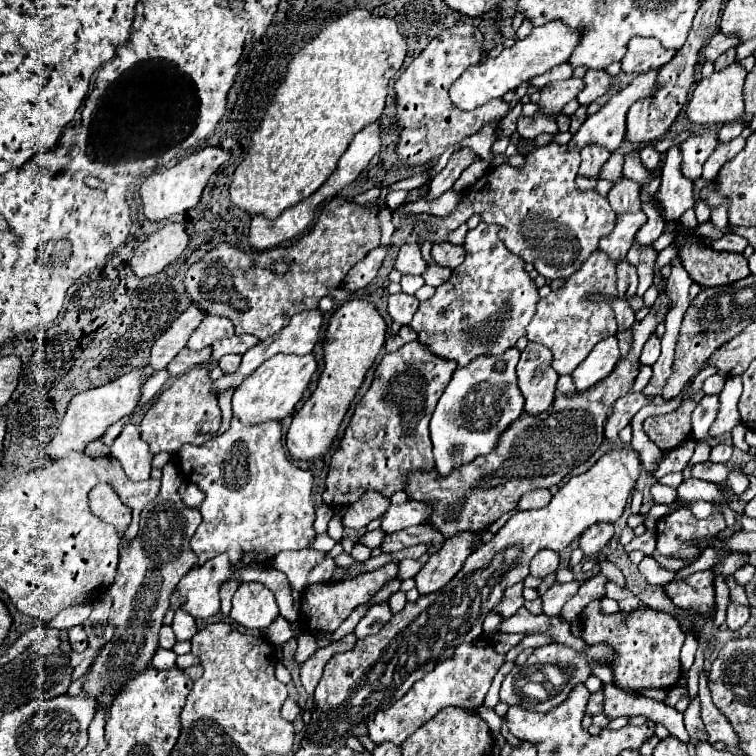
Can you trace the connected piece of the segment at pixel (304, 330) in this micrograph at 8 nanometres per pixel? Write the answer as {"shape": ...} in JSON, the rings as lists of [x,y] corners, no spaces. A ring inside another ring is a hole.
{"shape":[[[318,309],[294,315],[294,317],[290,319],[290,323],[288,323],[286,327],[282,327],[278,333],[270,335],[268,339],[260,341],[256,347],[248,349],[248,351],[242,355],[242,363],[240,363],[240,369],[238,369],[236,373],[222,375],[220,379],[216,379],[214,385],[212,385],[212,393],[218,397],[220,393],[224,393],[224,391],[228,391],[228,389],[238,389],[250,373],[254,373],[264,361],[268,361],[268,359],[270,359],[272,355],[276,355],[276,353],[286,353],[286,355],[308,355],[308,353],[312,353],[312,347],[314,347],[316,341],[320,339],[320,327],[322,327],[322,311],[318,311]]]}

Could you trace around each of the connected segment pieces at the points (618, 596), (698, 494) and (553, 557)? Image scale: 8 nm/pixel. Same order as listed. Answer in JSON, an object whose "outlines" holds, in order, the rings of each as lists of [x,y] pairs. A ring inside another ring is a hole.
{"outlines":[[[[616,583],[606,585],[606,595],[608,595],[610,599],[618,601],[622,615],[632,615],[632,613],[638,611],[638,609],[646,609],[646,603],[642,603],[636,595],[632,595],[630,589],[626,589],[626,587],[620,589]]],[[[686,479],[680,487],[678,487],[678,497],[686,499],[686,501],[696,501],[696,499],[704,499],[704,501],[712,501],[714,497],[730,501],[734,495],[726,495],[722,493],[714,483],[702,481],[702,479]]],[[[542,549],[530,561],[530,575],[532,577],[546,577],[558,569],[558,561],[560,561],[558,553],[554,553],[550,549]]]]}

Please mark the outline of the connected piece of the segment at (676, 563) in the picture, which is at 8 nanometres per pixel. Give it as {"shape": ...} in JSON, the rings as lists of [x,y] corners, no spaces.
{"shape":[[[655,550],[651,556],[659,563],[659,565],[662,565],[662,567],[664,567],[665,569],[670,569],[671,571],[678,571],[679,569],[684,568],[687,565],[689,566],[694,562],[696,562],[700,557],[698,556],[697,558],[687,563],[681,559],[675,559],[664,556],[661,553],[659,553],[657,550]]]}

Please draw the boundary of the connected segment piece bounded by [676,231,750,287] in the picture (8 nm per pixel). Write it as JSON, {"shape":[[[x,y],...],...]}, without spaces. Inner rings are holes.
{"shape":[[[680,231],[676,245],[684,269],[690,273],[694,283],[702,287],[730,285],[750,275],[748,261],[740,253],[718,253],[712,247],[706,247],[702,241],[686,237],[686,233]]]}

